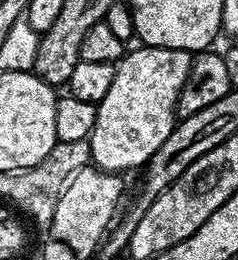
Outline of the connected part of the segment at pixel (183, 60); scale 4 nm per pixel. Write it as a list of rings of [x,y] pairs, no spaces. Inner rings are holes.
[[[143,45],[137,48],[137,51],[129,50],[116,64],[114,82],[106,92],[106,97],[102,97],[102,101],[96,104],[94,129],[88,144],[92,150],[92,163],[101,171],[125,173],[124,171],[132,171],[135,167],[143,168],[150,156],[162,145],[162,141],[170,137],[178,122],[176,102],[178,93],[182,93],[182,85],[186,85],[186,77],[190,73],[190,65],[194,58],[193,52]]]

